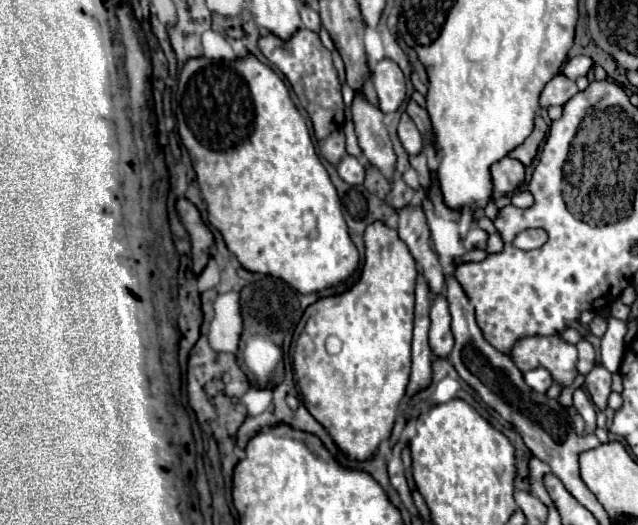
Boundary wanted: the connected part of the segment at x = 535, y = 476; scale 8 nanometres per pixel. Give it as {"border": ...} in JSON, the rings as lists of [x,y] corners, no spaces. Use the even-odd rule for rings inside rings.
{"border":[[[538,458],[530,460],[530,484],[532,484],[532,494],[538,496],[546,506],[550,504],[550,498],[544,488],[544,476],[550,472],[550,466],[546,462],[540,462]]]}

